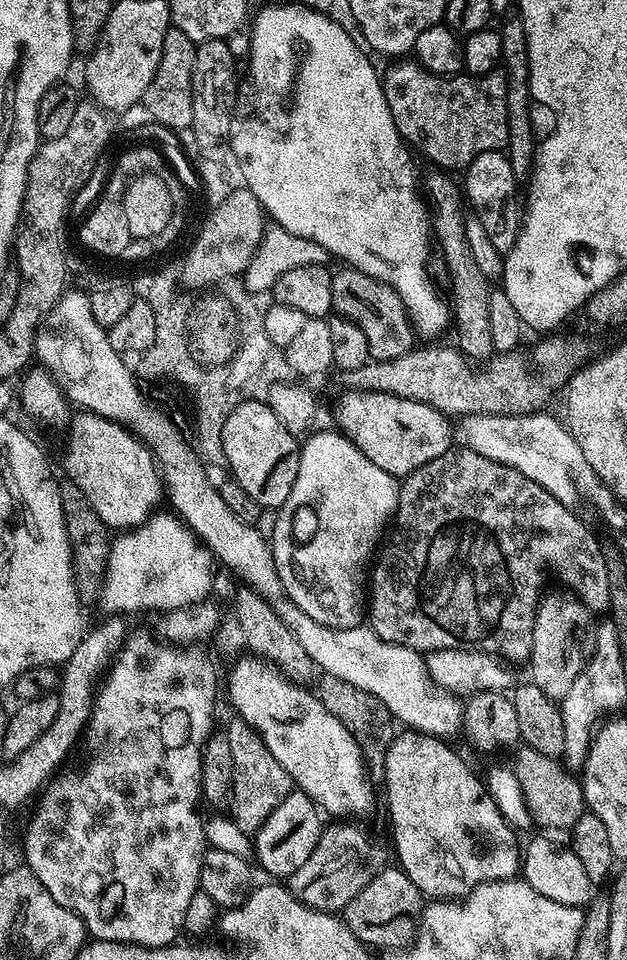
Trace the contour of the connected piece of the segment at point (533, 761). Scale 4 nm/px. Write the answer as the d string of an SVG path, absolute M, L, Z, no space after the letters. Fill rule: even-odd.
M521 745L515 751L514 765L512 771L515 777L518 778L519 788L522 792L523 800L526 802L529 819L546 829L545 831L554 832L550 830L570 830L574 824L581 817L587 809L587 804L582 788L582 782L573 774L570 773L555 757L544 754L539 754L538 750L532 747Z

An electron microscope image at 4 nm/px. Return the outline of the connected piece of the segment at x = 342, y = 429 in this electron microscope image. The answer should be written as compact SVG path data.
M351 391L342 393L336 400L335 427L374 466L386 470L386 474L397 478L409 476L418 466L426 466L426 462L453 447L453 425L436 408L385 392Z

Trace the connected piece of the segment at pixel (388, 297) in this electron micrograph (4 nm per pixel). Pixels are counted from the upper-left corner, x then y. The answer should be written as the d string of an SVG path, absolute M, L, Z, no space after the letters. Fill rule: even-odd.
M340 266L332 272L330 282L332 312L346 318L366 334L366 346L370 346L370 357L374 360L398 358L414 347L414 329L408 321L408 311L398 294L386 282L362 274L362 270Z

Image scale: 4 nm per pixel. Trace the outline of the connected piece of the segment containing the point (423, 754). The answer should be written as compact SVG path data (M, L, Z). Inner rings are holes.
M400 730L393 735L389 748L385 752L385 774L382 786L388 791L388 816L392 819L392 844L396 847L398 867L418 886L418 890L428 898L462 898L480 884L491 880L511 880L521 871L522 848L516 845L517 833L511 824L507 824L504 815L498 810L494 798L488 793L488 785L483 779L472 773L472 768L451 748L451 743L445 742L441 737L428 736L424 732Z

